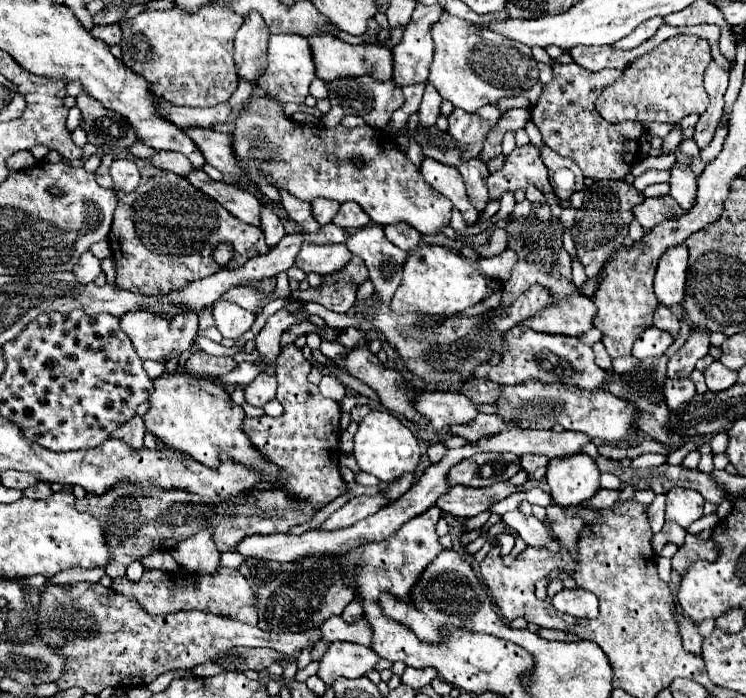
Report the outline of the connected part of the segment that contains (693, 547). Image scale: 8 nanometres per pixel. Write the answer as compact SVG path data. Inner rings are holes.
M687 534L685 538L685 544L679 548L679 552L673 556L673 570L683 576L685 570L695 564L697 560L707 560L707 562L715 562L717 558L717 550L715 550L715 544L711 540L705 540L705 542L699 542L697 536L693 534Z

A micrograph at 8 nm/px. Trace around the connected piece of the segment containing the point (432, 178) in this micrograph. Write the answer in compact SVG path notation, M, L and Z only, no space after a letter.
M423 158L419 170L421 170L421 176L425 178L427 184L435 186L435 190L439 190L443 196L447 196L453 202L453 206L457 210L461 210L467 224L475 222L477 208L467 198L465 184L463 184L463 178L461 178L459 170L455 170L453 166L435 162L431 158Z

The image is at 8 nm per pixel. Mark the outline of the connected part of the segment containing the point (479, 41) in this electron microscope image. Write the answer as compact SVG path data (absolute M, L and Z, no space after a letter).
M443 12L433 30L435 58L431 64L429 82L437 86L443 100L449 100L455 108L477 112L485 104L495 104L501 98L519 96L519 92L531 90L539 80L537 60L529 46L505 42L501 34L493 30L479 30L473 22L461 20Z

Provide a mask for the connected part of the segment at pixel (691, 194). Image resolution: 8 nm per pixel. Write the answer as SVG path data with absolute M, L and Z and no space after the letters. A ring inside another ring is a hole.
M677 162L675 166L669 168L669 186L671 186L671 196L675 198L675 202L683 208L689 210L691 202L695 202L695 186L697 186L697 176L691 172L691 168L687 164Z

